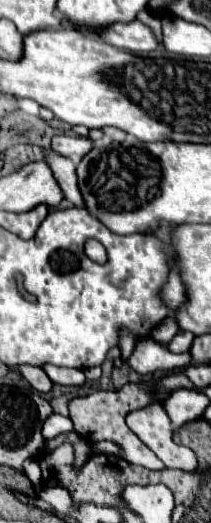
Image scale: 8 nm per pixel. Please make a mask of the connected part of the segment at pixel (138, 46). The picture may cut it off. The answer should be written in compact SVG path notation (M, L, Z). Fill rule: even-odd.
M134 20L130 24L112 24L100 34L100 38L116 48L138 55L147 55L150 50L158 48L158 40L152 28L140 20Z

